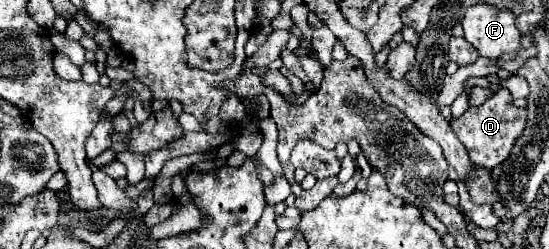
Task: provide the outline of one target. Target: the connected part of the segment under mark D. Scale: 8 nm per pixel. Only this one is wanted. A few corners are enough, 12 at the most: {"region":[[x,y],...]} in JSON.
{"region":[[501,87],[451,127],[475,165],[495,169],[527,109]]}

